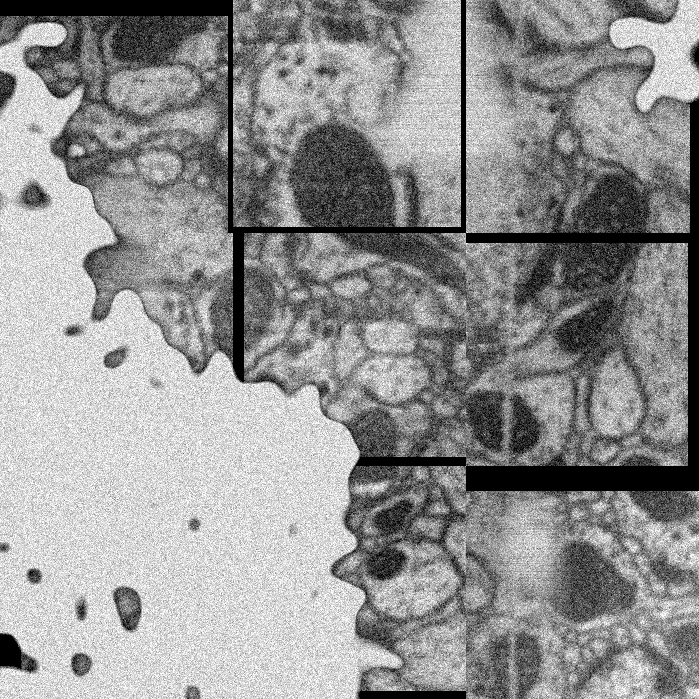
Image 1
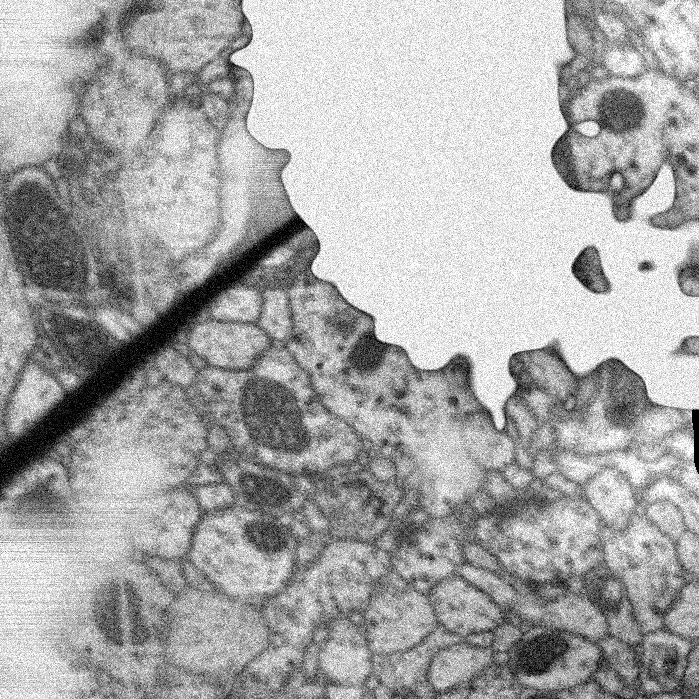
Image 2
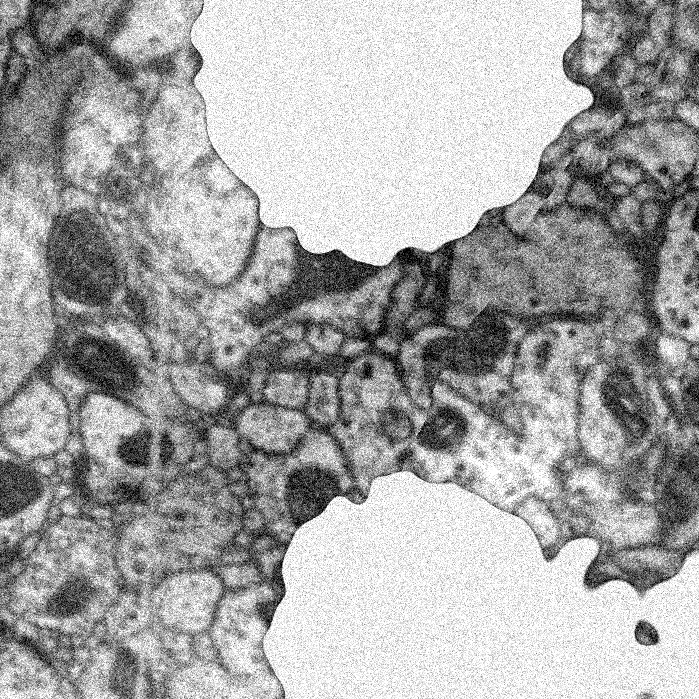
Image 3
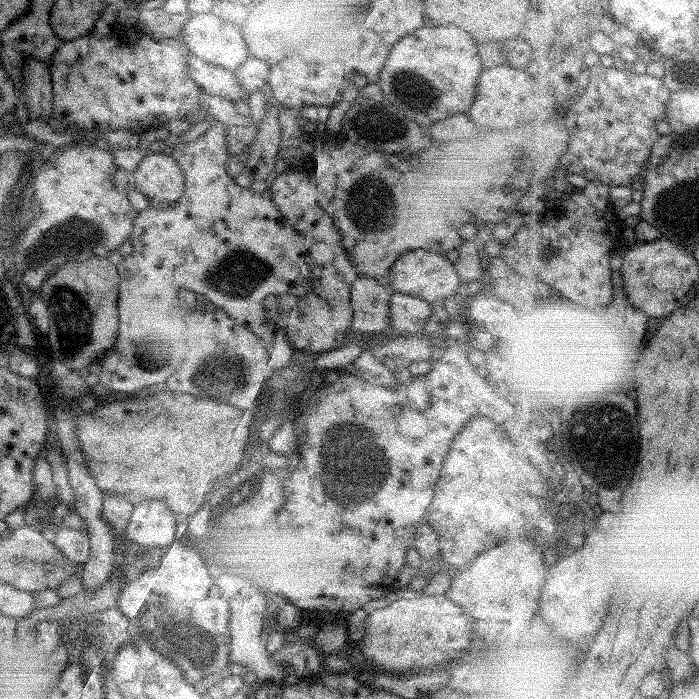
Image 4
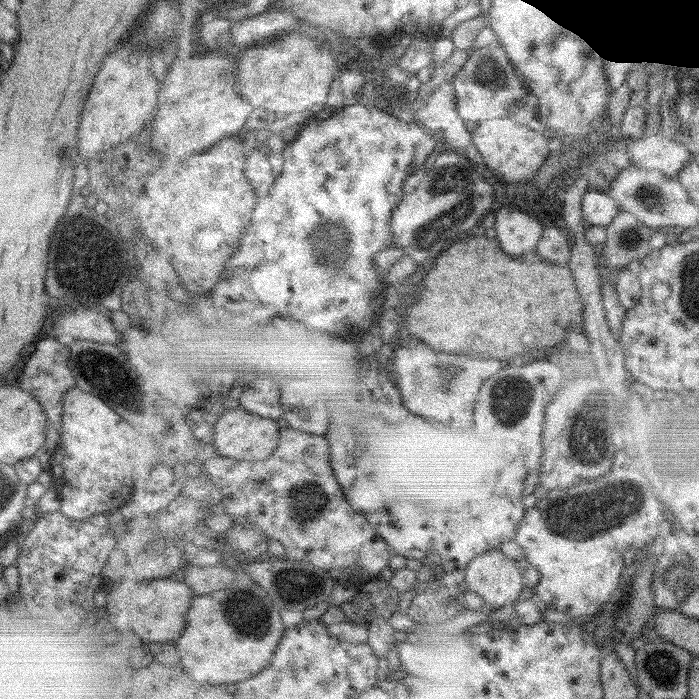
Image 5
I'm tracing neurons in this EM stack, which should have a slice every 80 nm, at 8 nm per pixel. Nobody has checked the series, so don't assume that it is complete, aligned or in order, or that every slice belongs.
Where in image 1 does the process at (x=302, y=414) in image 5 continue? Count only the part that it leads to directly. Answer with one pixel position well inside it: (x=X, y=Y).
(x=348, y=350)

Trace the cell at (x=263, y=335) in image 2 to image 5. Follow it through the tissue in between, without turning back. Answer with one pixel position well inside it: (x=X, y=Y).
(x=238, y=433)

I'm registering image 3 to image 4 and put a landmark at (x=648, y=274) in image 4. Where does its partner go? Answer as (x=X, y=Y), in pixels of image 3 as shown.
(x=39, y=426)

